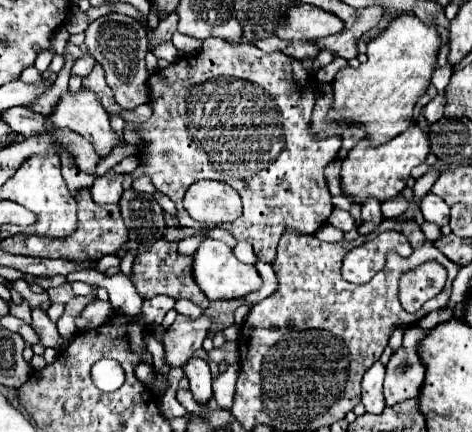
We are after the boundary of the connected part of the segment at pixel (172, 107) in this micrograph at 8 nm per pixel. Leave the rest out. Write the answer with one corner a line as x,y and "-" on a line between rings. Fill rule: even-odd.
207,38
197,54
183,56
149,76
147,104
153,114
147,122
137,124
135,132
141,138
139,148
143,162
131,172
131,178
151,178
153,186
175,202
179,224
191,228
201,228
201,224
195,222
181,204
187,188
201,178
221,180
233,186
243,200
243,214
237,220
223,224
225,230
231,232
235,240
249,242
263,262
273,262
283,230
315,234
333,210
323,170
337,158
343,140
341,136
319,140
311,134
315,94
317,80
311,74
307,76
301,60
283,52
263,52
249,42
229,44
219,38

